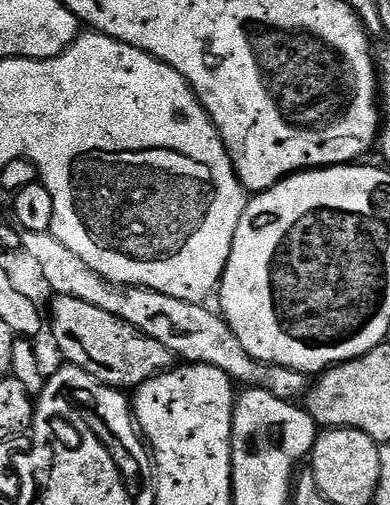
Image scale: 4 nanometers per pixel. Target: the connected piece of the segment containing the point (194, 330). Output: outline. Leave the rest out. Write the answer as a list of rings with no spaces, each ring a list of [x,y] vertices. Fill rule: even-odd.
[[[19,232],[22,251],[31,255],[39,272],[51,283],[55,296],[81,298],[89,302],[89,306],[97,306],[97,310],[105,310],[105,314],[113,314],[134,328],[139,328],[149,338],[157,338],[161,346],[165,346],[180,361],[192,364],[208,364],[221,370],[232,380],[247,388],[260,388],[269,391],[279,399],[299,402],[306,397],[309,387],[309,376],[306,372],[298,372],[289,366],[266,364],[254,360],[237,342],[237,334],[227,325],[218,311],[210,312],[203,302],[173,298],[169,294],[161,294],[152,288],[132,288],[122,284],[110,284],[101,278],[69,246],[57,242],[50,232]],[[243,383],[243,384],[242,384]]]

